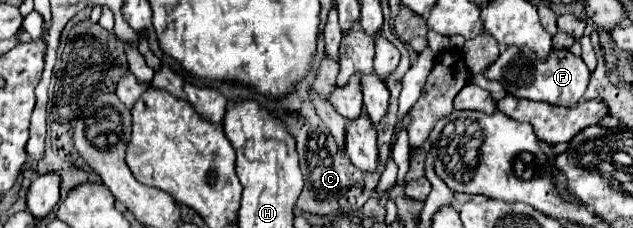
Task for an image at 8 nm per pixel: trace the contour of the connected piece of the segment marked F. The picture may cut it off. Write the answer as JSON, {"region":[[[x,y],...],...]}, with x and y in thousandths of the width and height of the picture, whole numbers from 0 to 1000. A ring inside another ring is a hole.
{"region":[[[795,202],[785,263],[763,316],[763,333],[769,351],[791,360],[798,404],[817,430],[855,439],[855,447],[867,447],[877,465],[908,465],[918,447],[927,395],[934,316],[915,246],[908,246],[905,228],[893,211],[870,219],[870,246],[864,246],[864,263],[852,263],[852,246],[845,246],[845,228],[833,228],[833,211],[820,228],[820,211]]]}

